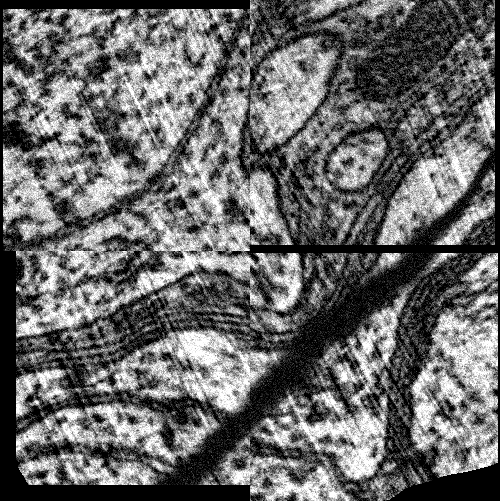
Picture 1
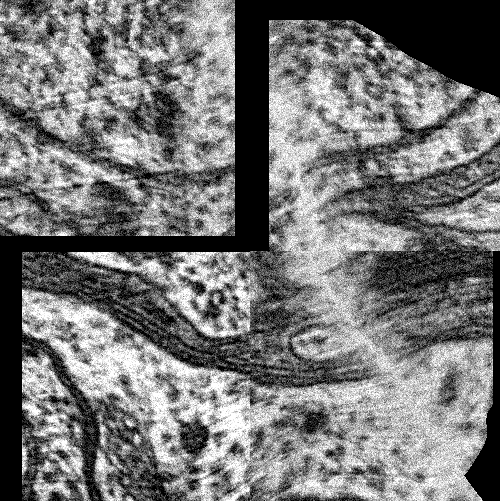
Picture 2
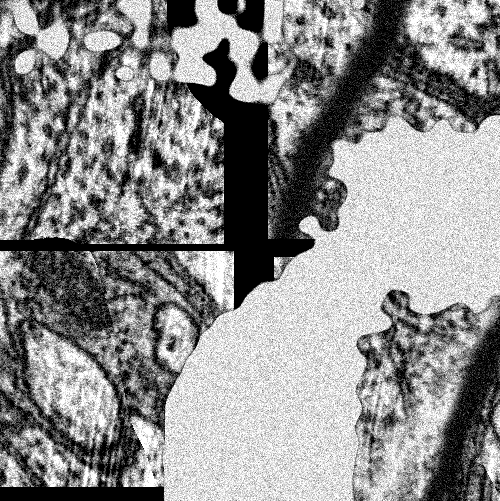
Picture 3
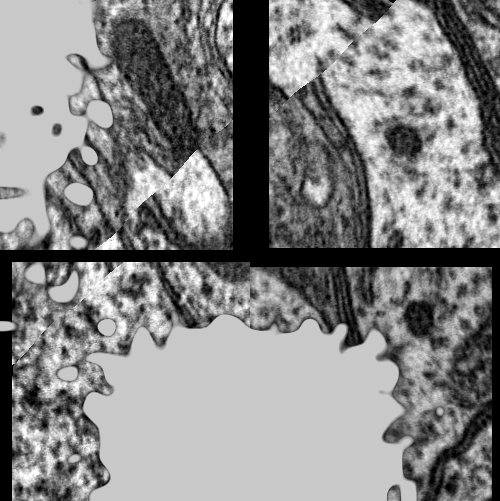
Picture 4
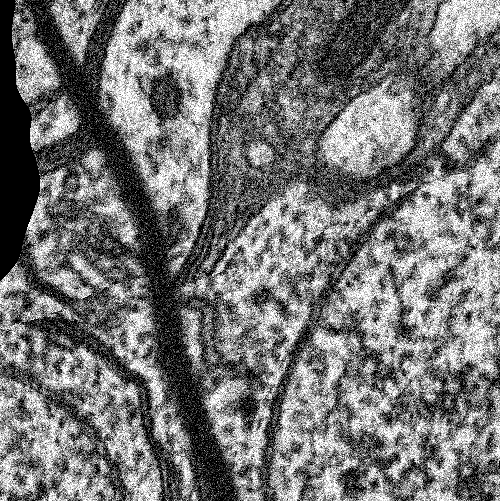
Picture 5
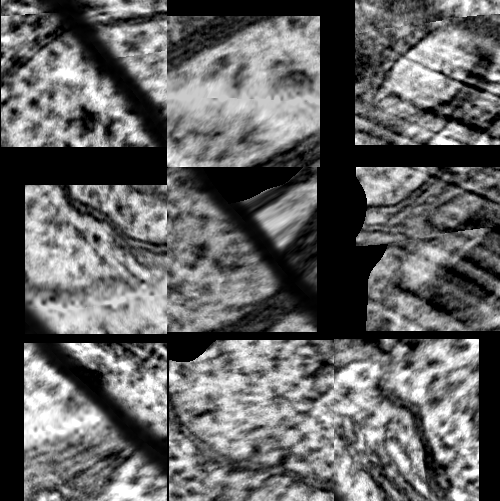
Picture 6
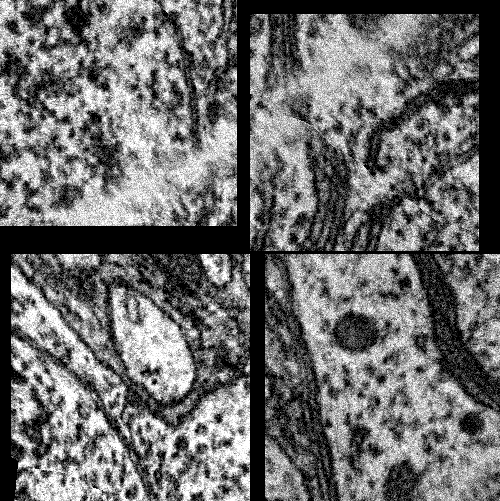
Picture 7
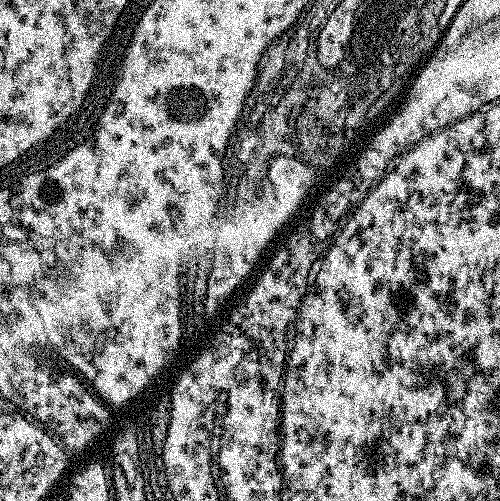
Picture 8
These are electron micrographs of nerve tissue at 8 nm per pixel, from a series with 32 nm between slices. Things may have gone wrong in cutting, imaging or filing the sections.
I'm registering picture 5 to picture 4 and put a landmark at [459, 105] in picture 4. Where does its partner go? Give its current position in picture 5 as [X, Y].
[122, 45]

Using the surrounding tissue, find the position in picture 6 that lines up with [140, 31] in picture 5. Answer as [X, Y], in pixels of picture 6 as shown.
[221, 76]

